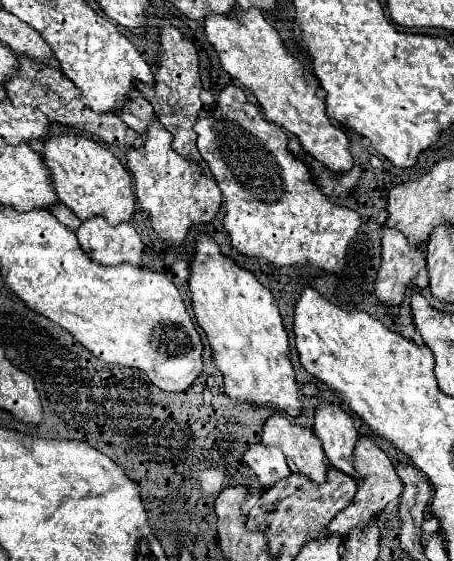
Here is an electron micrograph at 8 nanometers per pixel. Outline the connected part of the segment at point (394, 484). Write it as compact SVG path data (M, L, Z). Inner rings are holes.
M360 436L358 438L356 448L354 448L354 468L360 474L358 490L356 490L354 498L350 500L350 504L344 510L340 510L334 516L334 520L328 524L328 532L340 532L340 536L344 536L344 538L348 536L348 532L354 526L362 526L368 520L372 520L374 516L378 516L390 500L398 498L398 494L402 490L402 482L400 482L400 478L398 478L392 462L390 462L390 458L376 444L376 438L374 436Z

